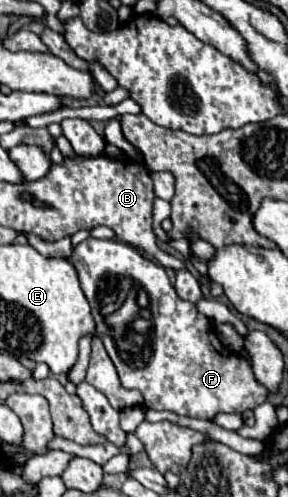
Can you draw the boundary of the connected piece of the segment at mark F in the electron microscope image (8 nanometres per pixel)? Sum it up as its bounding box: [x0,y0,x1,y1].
[69,238,269,420]

